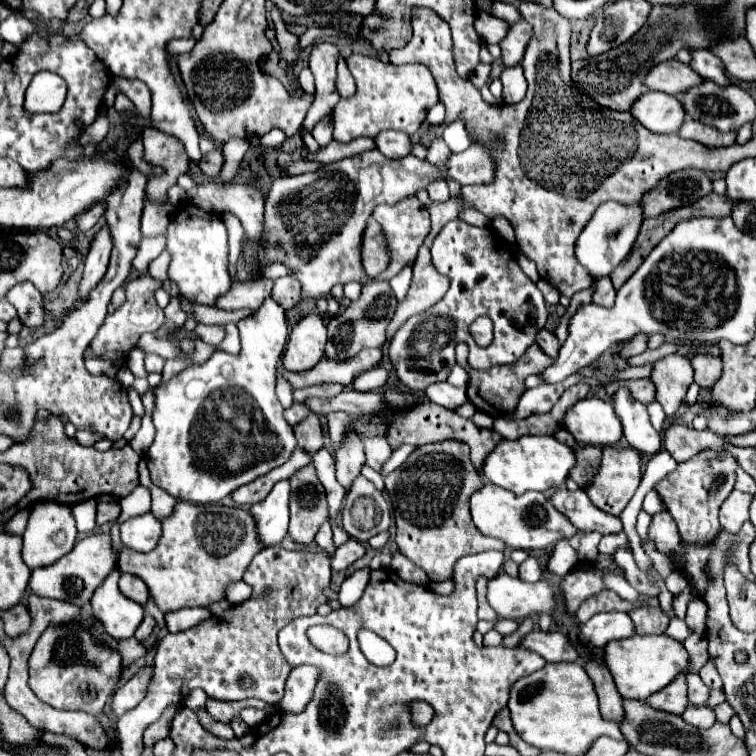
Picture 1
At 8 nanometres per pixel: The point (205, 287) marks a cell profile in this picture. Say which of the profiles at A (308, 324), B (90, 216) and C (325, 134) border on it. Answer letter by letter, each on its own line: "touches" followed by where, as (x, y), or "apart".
A: apart
B: apart
C: apart

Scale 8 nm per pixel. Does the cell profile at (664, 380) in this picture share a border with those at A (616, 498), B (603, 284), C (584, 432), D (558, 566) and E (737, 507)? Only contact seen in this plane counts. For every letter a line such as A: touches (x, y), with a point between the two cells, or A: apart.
A: apart
B: apart
C: apart
D: apart
E: apart

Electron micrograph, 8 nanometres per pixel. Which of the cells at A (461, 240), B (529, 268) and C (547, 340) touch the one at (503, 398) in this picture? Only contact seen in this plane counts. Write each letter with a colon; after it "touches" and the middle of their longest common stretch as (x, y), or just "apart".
A: touches (492, 366)
B: apart
C: touches (543, 351)

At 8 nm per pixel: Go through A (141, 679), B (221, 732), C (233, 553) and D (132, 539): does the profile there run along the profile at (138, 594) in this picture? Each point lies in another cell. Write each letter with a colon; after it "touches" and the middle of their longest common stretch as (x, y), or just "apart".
A: apart
B: apart
C: touches (141, 580)
D: apart

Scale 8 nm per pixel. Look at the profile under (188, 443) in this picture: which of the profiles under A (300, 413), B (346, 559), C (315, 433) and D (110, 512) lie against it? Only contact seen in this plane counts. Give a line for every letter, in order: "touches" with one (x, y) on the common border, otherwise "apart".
A: touches (286, 420)
B: apart
C: touches (294, 437)
D: apart

